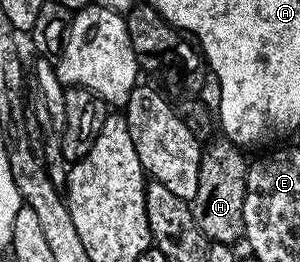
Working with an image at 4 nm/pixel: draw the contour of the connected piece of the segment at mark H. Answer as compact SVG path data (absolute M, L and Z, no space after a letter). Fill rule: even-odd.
M224 136L214 137L212 140L204 143L201 152L201 163L199 164L199 192L191 200L195 224L205 233L210 243L223 242L226 244L237 244L242 241L245 233L243 224L243 200L247 192L247 172L249 171L249 162L244 158L242 147L236 146Z

